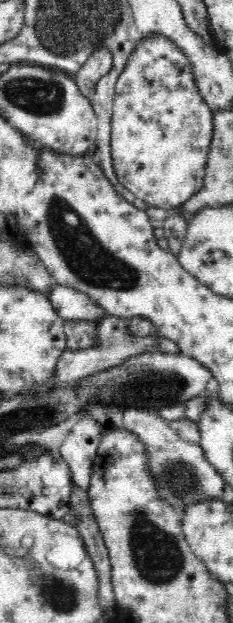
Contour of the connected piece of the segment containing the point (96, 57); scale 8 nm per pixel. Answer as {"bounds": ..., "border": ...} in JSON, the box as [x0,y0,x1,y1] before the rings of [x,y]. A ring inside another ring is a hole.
{"bounds":[73,46,113,98],"border":[[[108,46],[96,48],[90,58],[84,62],[84,66],[73,75],[80,92],[90,98],[96,90],[96,84],[102,76],[106,76],[113,66],[113,56]]]}

